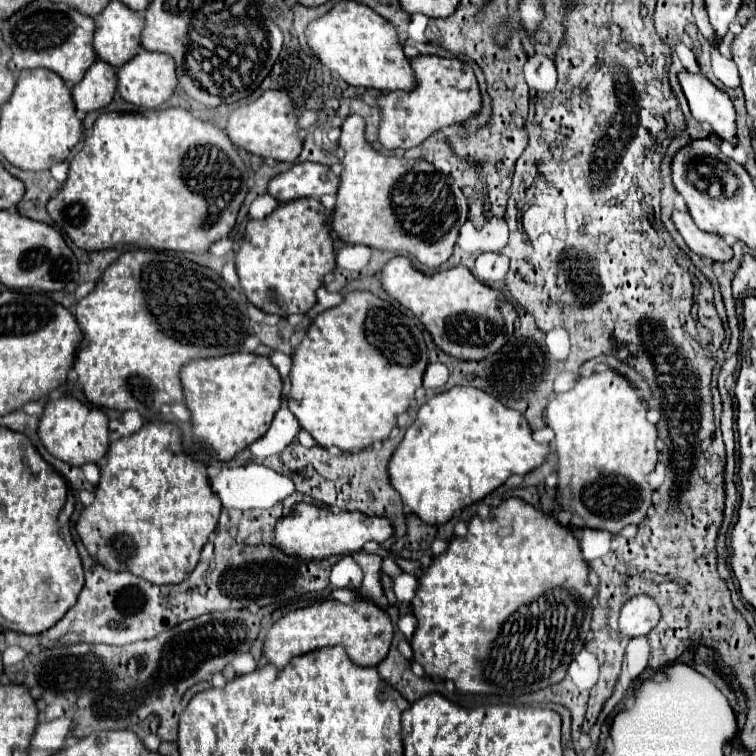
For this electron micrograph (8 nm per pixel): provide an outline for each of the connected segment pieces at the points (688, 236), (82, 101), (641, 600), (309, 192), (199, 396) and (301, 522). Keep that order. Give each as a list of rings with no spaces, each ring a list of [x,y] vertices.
[[[673,211],[671,221],[685,239],[687,247],[699,257],[709,257],[713,261],[729,261],[733,257],[731,247],[719,235],[707,235],[705,231],[699,231],[687,211]]]
[[[95,61],[87,69],[85,77],[71,89],[75,109],[81,113],[89,113],[107,107],[113,99],[115,85],[117,85],[115,69],[105,61]]]
[[[637,595],[625,603],[619,615],[619,633],[625,637],[647,635],[659,621],[659,607],[647,595]]]
[[[297,163],[267,181],[267,193],[279,203],[287,203],[299,197],[321,199],[323,195],[335,195],[337,187],[339,177],[321,163]]]
[[[253,353],[195,359],[181,367],[181,385],[191,413],[193,437],[209,445],[219,461],[229,461],[237,451],[263,437],[281,399],[279,373],[267,357]]]
[[[297,503],[291,515],[281,517],[273,527],[273,547],[293,555],[301,561],[321,561],[335,555],[351,555],[363,549],[365,543],[383,543],[393,535],[393,527],[387,519],[367,517],[357,511],[339,511],[333,507],[321,507],[319,503]]]

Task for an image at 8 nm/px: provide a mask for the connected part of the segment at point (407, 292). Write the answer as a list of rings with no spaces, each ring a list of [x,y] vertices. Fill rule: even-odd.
[[[393,257],[381,269],[381,285],[425,325],[441,351],[457,359],[481,359],[493,355],[505,345],[517,323],[513,305],[499,291],[477,281],[467,267],[425,275],[413,269],[407,257]]]

